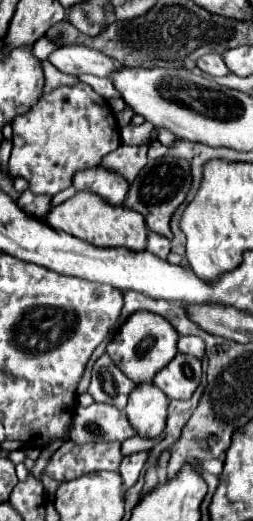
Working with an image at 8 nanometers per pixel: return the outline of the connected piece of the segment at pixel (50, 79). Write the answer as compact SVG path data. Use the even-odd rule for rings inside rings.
M43 64L43 72L45 72L45 92L51 92L63 84L75 84L77 82L75 76L63 74L59 70L55 70L51 64Z

